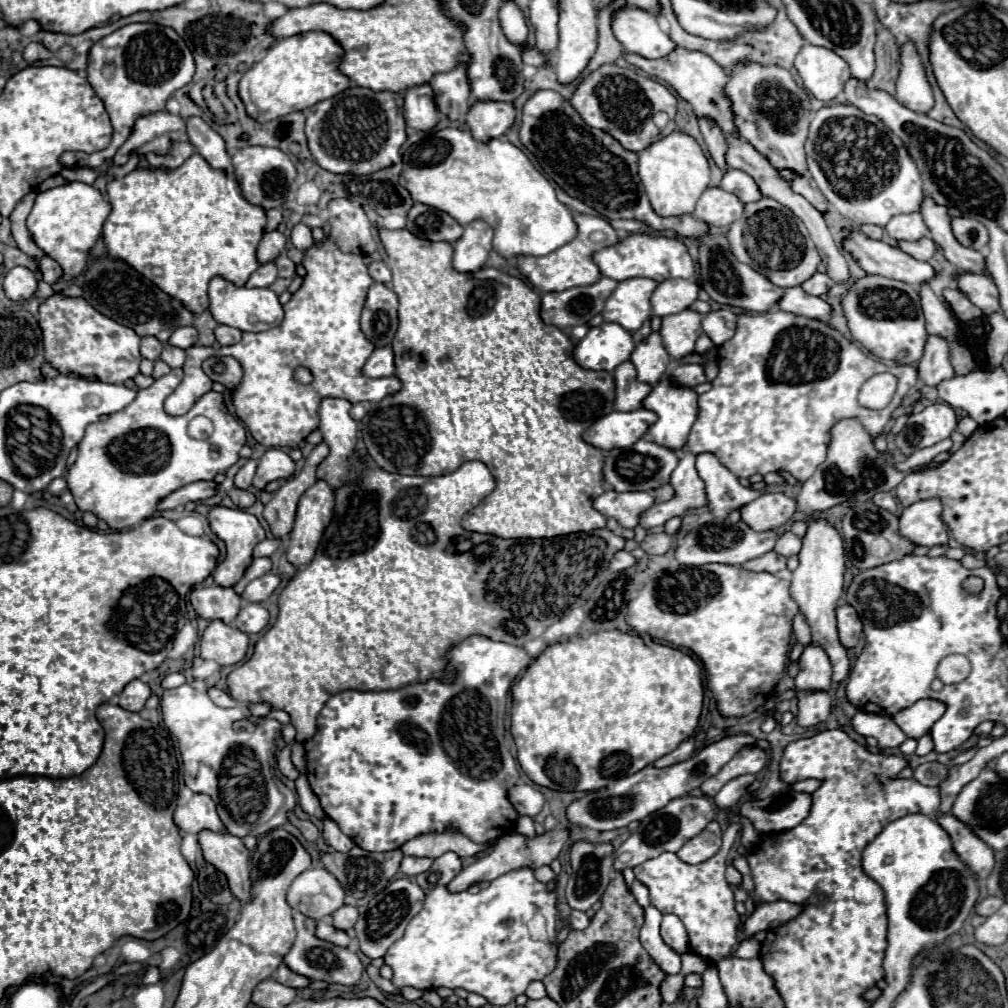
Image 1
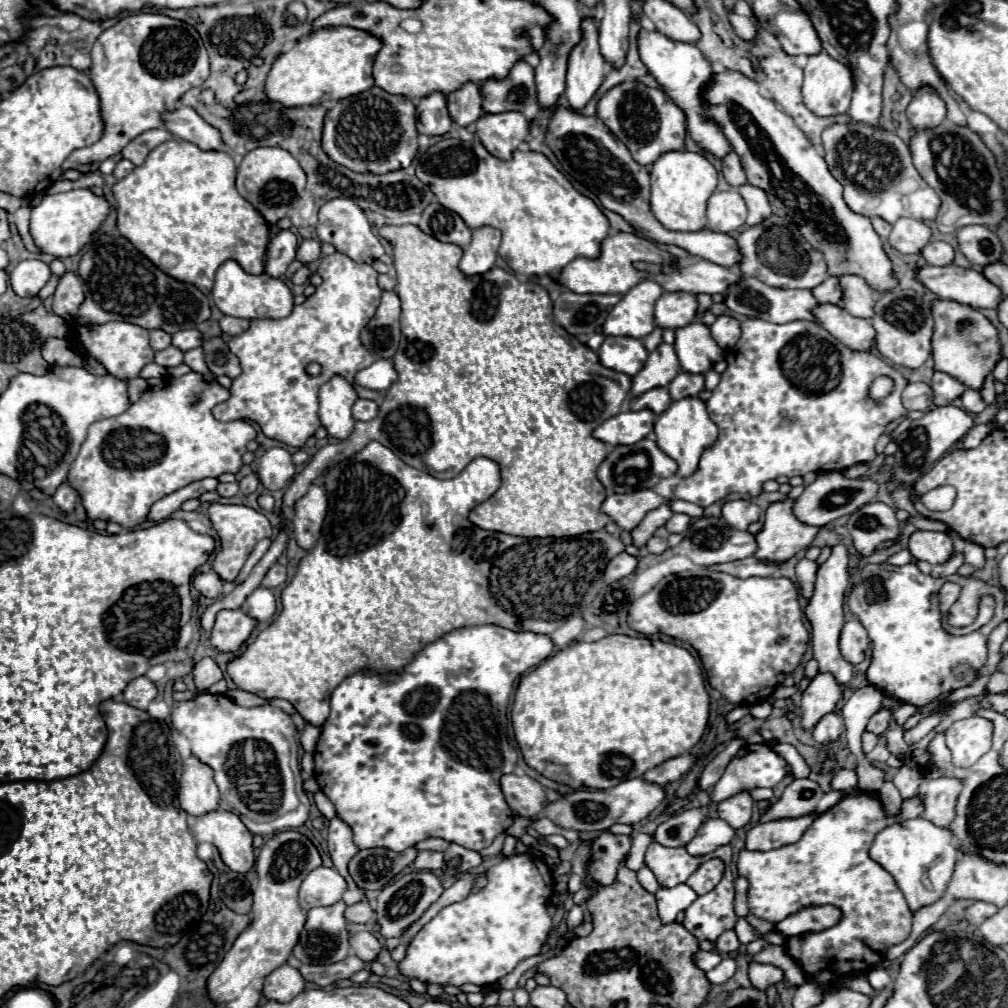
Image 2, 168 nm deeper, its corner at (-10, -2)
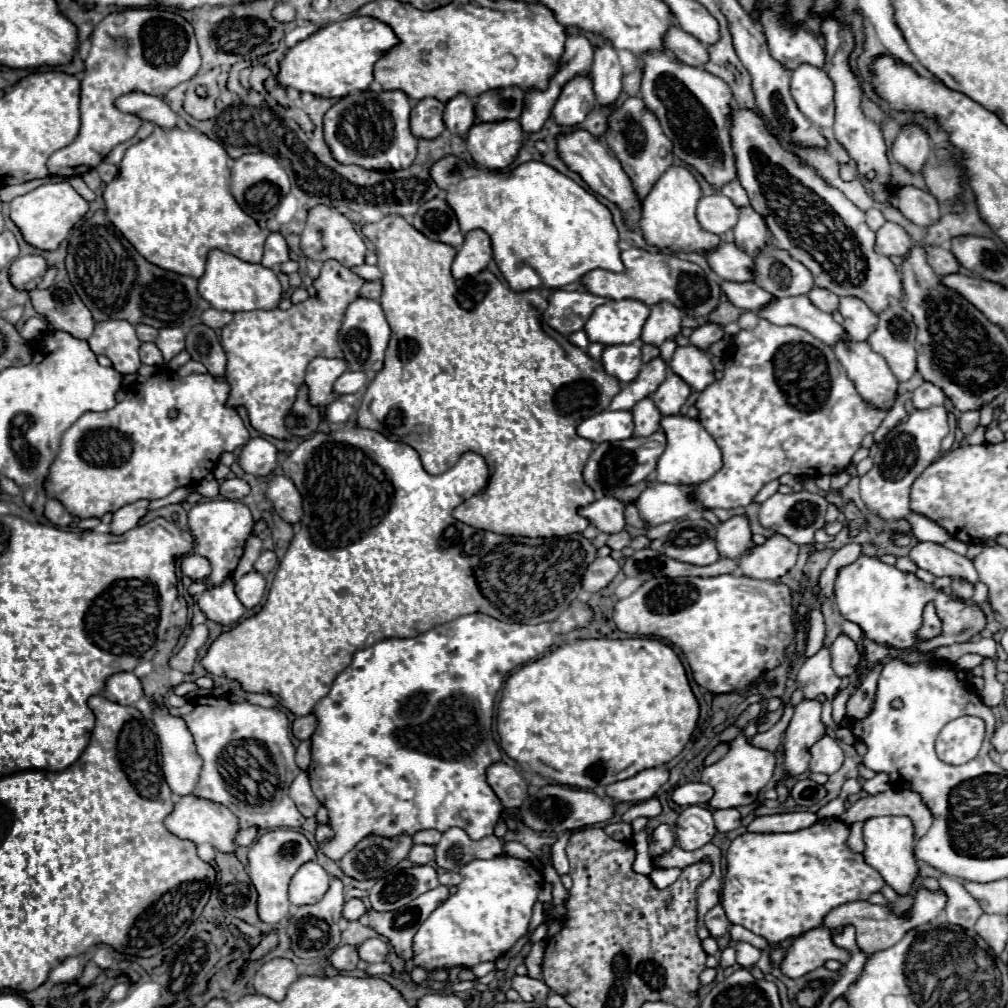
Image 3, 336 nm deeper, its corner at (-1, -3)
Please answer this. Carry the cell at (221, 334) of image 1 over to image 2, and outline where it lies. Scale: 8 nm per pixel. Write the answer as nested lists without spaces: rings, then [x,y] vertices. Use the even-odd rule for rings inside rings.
[[[223,317],[223,319],[219,321],[219,325],[221,325],[223,333],[235,337],[235,335],[241,335],[243,331],[247,331],[249,321],[247,321],[247,319],[239,319],[239,317]]]

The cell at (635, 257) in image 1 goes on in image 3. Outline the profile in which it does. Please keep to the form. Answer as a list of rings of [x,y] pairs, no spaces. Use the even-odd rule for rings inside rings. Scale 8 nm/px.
[[[722,282],[722,292],[728,296],[728,300],[734,306],[742,310],[752,310],[752,312],[760,312],[762,308],[766,308],[766,304],[770,304],[770,300],[774,300],[770,292],[762,290],[754,282],[744,282],[744,284]]]

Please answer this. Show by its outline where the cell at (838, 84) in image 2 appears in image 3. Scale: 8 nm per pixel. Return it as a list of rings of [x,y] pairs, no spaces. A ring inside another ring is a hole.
[[[802,64],[792,72],[792,98],[800,112],[818,128],[834,124],[834,84],[830,76],[810,64]]]

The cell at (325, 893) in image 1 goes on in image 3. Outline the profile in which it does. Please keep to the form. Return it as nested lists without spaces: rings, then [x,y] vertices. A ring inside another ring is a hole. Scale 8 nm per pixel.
[[[306,862],[290,882],[290,902],[296,906],[316,904],[328,890],[330,874],[318,862]]]

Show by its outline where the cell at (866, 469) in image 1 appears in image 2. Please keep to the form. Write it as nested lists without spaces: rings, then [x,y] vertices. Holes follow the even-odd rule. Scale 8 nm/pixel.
[[[837,471],[823,473],[823,475],[817,475],[817,479],[809,487],[805,487],[803,495],[795,501],[793,513],[805,525],[817,525],[817,527],[819,525],[827,525],[829,521],[839,519],[843,515],[849,515],[849,513],[857,511],[859,507],[871,503],[875,499],[877,491],[879,491],[879,485],[871,477],[865,477],[865,479],[849,479],[849,477],[843,477]]]

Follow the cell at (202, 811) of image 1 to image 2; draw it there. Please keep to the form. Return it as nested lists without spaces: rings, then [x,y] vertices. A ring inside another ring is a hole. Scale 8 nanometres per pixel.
[[[195,757],[185,759],[179,803],[183,811],[193,817],[219,809],[219,789],[213,781],[213,771],[207,765],[201,765]]]

